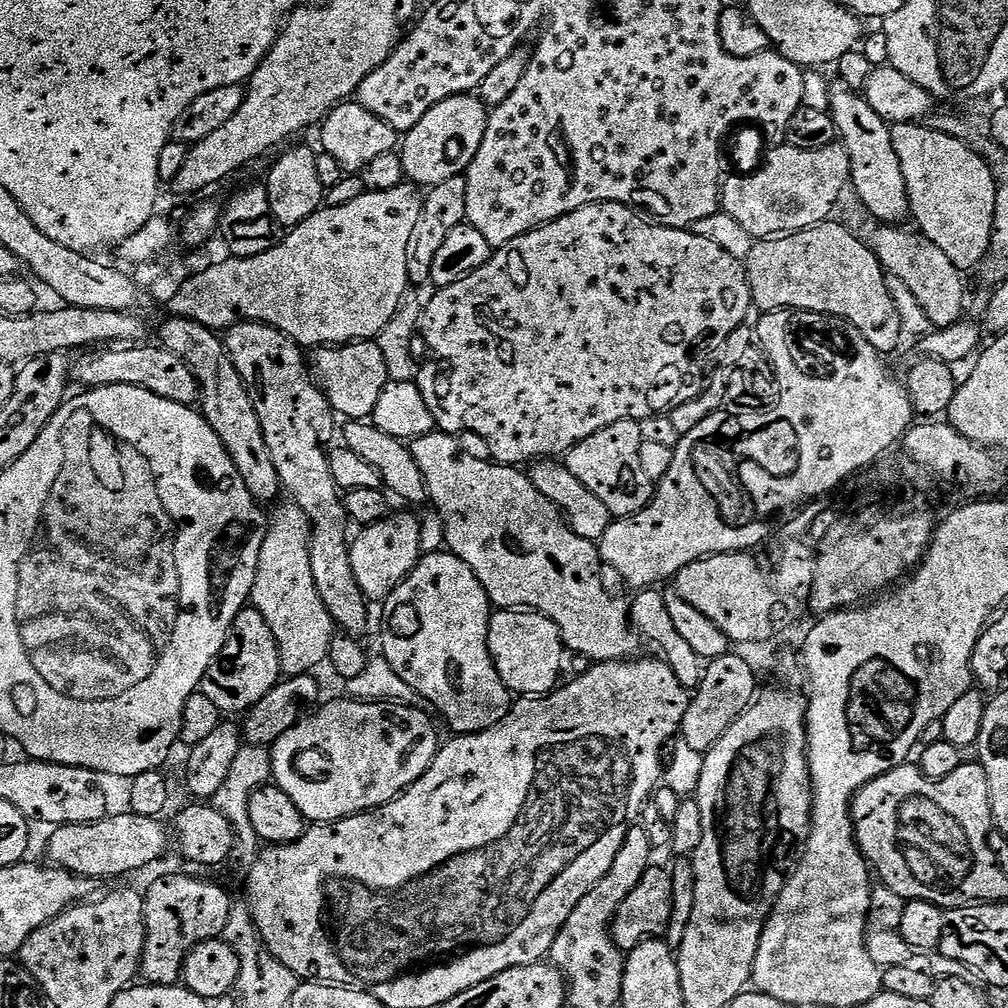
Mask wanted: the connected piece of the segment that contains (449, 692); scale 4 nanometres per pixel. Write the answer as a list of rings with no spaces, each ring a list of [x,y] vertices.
[[[441,550],[438,552],[430,552],[421,555],[420,561],[416,563],[412,573],[400,583],[400,585],[389,594],[388,599],[383,601],[384,616],[388,619],[388,632],[390,637],[382,646],[383,659],[390,662],[391,668],[404,682],[410,682],[412,689],[417,692],[425,701],[429,700],[442,715],[448,719],[448,724],[453,729],[453,733],[464,735],[466,733],[478,733],[486,730],[490,726],[494,726],[498,722],[502,722],[502,718],[506,718],[508,709],[512,707],[514,700],[510,695],[507,686],[502,682],[502,678],[498,674],[495,664],[492,662],[488,646],[488,622],[490,619],[490,601],[486,590],[482,586],[482,582],[478,582],[478,578],[474,574],[474,570],[470,570],[470,566],[466,566],[466,562],[462,562],[462,558],[458,558],[453,552]]]

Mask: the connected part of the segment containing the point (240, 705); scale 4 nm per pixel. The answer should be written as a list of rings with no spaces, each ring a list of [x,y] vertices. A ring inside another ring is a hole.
[[[245,606],[234,618],[232,631],[228,633],[228,641],[224,643],[224,649],[220,651],[220,655],[216,657],[213,664],[206,670],[202,691],[206,694],[206,698],[210,698],[210,702],[214,702],[214,706],[220,708],[221,713],[241,712],[241,714],[244,714],[255,708],[256,703],[259,702],[275,684],[279,684],[281,679],[282,671],[279,644],[262,613],[260,613],[256,607]]]

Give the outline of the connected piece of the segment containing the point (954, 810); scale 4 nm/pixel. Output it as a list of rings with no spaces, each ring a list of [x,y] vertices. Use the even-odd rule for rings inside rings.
[[[905,762],[886,774],[874,778],[852,797],[851,819],[856,825],[856,846],[862,855],[868,856],[868,828],[994,828],[992,799],[986,770],[979,762],[961,763],[954,774],[944,780],[931,780],[923,767]],[[904,798],[904,816],[896,814],[900,800]]]

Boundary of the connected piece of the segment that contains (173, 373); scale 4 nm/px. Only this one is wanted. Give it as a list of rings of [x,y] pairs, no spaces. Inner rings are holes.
[[[120,346],[115,350],[100,350],[84,365],[79,365],[78,380],[84,383],[85,389],[113,388],[119,384],[138,386],[166,398],[170,402],[178,402],[189,406],[200,399],[200,384],[194,374],[174,354],[167,352],[163,346],[156,348],[140,348],[144,346]]]

